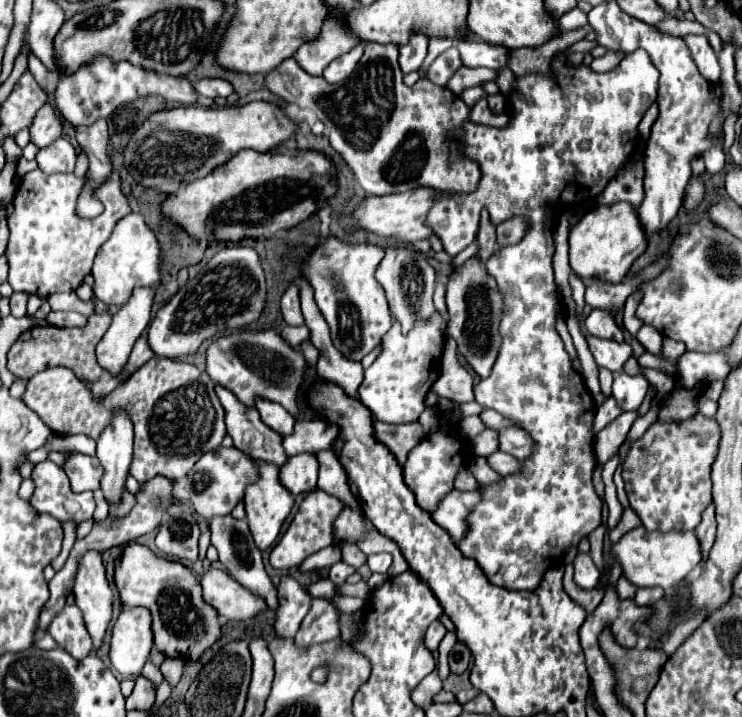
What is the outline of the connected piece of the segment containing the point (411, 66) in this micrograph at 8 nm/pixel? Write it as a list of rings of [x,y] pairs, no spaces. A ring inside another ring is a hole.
[[[412,35],[410,43],[400,47],[400,67],[404,73],[418,71],[428,51],[428,37],[426,35]]]

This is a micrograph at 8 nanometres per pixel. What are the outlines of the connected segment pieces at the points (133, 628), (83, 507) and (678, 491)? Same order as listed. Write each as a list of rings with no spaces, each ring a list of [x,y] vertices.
[[[128,607],[120,613],[110,641],[110,663],[126,677],[138,677],[154,647],[152,615],[144,607]]]
[[[42,461],[34,465],[32,471],[34,493],[30,497],[30,507],[36,513],[48,513],[56,517],[60,523],[74,521],[82,523],[92,519],[94,499],[92,493],[72,493],[70,483],[62,467],[52,461]]]
[[[698,413],[698,417],[684,423],[650,425],[638,439],[624,463],[624,483],[630,507],[650,531],[696,529],[702,511],[712,501],[710,467],[718,449],[718,423]]]

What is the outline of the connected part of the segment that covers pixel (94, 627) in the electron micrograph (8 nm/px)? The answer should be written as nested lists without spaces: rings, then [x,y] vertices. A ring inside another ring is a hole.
[[[88,551],[82,557],[74,583],[74,597],[76,605],[84,613],[84,623],[92,637],[96,653],[102,647],[104,635],[112,621],[112,601],[114,601],[100,553]]]

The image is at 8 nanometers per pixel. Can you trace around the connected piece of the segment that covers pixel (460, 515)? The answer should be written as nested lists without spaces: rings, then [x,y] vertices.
[[[452,489],[446,493],[446,497],[438,503],[436,511],[432,513],[432,519],[448,531],[448,535],[458,543],[466,531],[466,515],[470,513],[472,505],[480,501],[478,491],[458,491]]]

